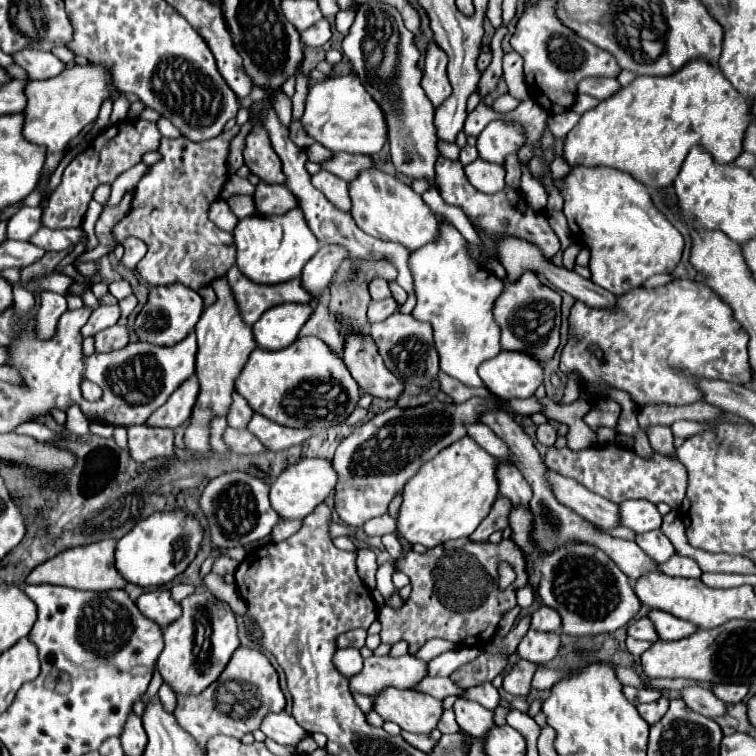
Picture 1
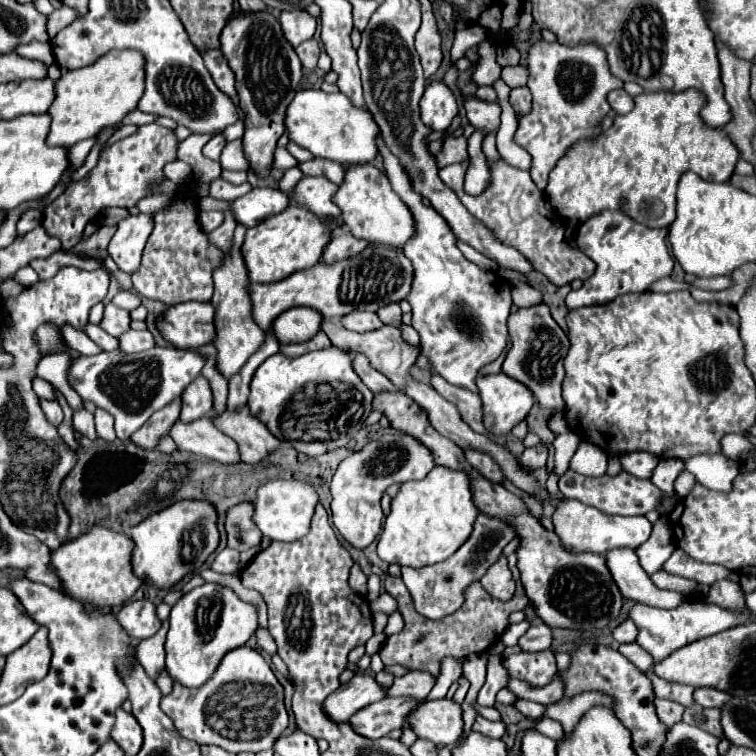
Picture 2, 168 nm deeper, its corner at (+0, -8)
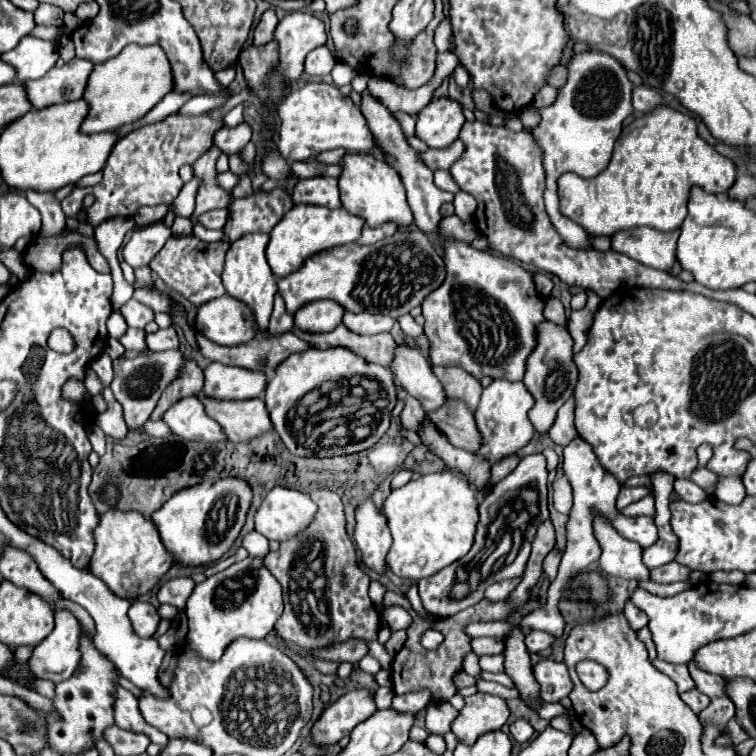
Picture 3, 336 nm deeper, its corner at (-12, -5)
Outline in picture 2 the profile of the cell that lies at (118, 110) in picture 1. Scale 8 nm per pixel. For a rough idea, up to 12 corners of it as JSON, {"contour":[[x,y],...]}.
{"contour":[[140,110],[124,118],[124,124],[142,126],[156,122],[158,116]]}

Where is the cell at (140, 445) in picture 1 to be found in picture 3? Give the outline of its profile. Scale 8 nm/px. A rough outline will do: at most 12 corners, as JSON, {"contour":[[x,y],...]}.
{"contour":[[188,359],[182,375],[166,387],[150,419],[160,421],[176,401],[198,395],[202,369]]}

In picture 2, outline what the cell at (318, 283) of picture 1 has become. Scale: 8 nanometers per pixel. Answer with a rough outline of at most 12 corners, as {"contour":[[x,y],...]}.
{"contour":[[336,234],[322,254],[324,262],[358,254],[366,240]]}

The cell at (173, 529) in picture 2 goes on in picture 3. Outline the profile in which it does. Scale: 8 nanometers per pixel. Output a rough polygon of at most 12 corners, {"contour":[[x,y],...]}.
{"contour":[[240,479],[172,495],[152,521],[176,563],[218,561],[252,501]]}

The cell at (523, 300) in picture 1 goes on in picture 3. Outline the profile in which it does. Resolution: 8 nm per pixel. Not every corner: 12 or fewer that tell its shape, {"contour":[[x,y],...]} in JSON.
{"contour":[[548,319],[536,327],[522,381],[530,421],[548,433],[574,393],[574,339]]}

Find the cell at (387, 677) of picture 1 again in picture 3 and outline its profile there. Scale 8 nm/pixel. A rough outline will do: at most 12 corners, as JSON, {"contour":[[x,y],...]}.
{"contour":[[366,687],[344,693],[312,727],[314,743],[338,743],[376,711]]}

